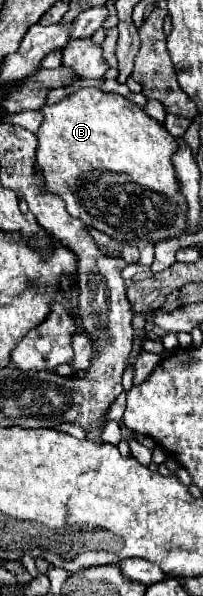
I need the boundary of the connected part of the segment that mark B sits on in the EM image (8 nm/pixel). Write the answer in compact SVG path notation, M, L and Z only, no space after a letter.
M79 89L71 95L67 95L65 99L61 99L59 103L55 105L45 105L41 107L41 115L43 115L43 123L37 131L37 157L35 157L35 173L37 175L43 175L45 183L41 187L43 193L53 193L57 197L61 197L67 205L67 211L69 215L73 217L79 217L85 225L89 227L95 227L103 233L107 233L109 237L117 239L117 241L125 241L125 243L137 243L141 239L145 241L151 241L151 243L157 243L157 241L163 241L163 239L169 239L169 237L177 237L183 233L185 229L185 201L181 201L181 193L177 189L177 179L175 179L175 171L173 171L173 165L171 165L171 155L177 151L177 143L175 143L175 137L167 133L167 129L157 123L155 119L151 119L149 115L145 115L145 111L127 101L125 97L117 95L117 93L105 93L101 89Z

